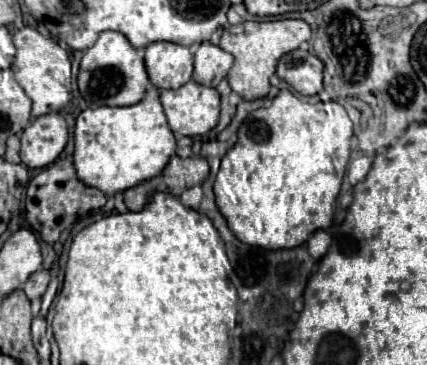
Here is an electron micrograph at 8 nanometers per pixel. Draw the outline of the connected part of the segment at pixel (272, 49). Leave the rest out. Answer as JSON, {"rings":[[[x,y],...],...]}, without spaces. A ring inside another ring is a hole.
{"rings":[[[275,20],[275,22],[241,22],[223,30],[219,46],[235,56],[235,62],[227,74],[233,92],[245,100],[265,98],[269,94],[269,78],[275,74],[277,62],[283,54],[297,50],[311,38],[311,26],[305,20]]]}

